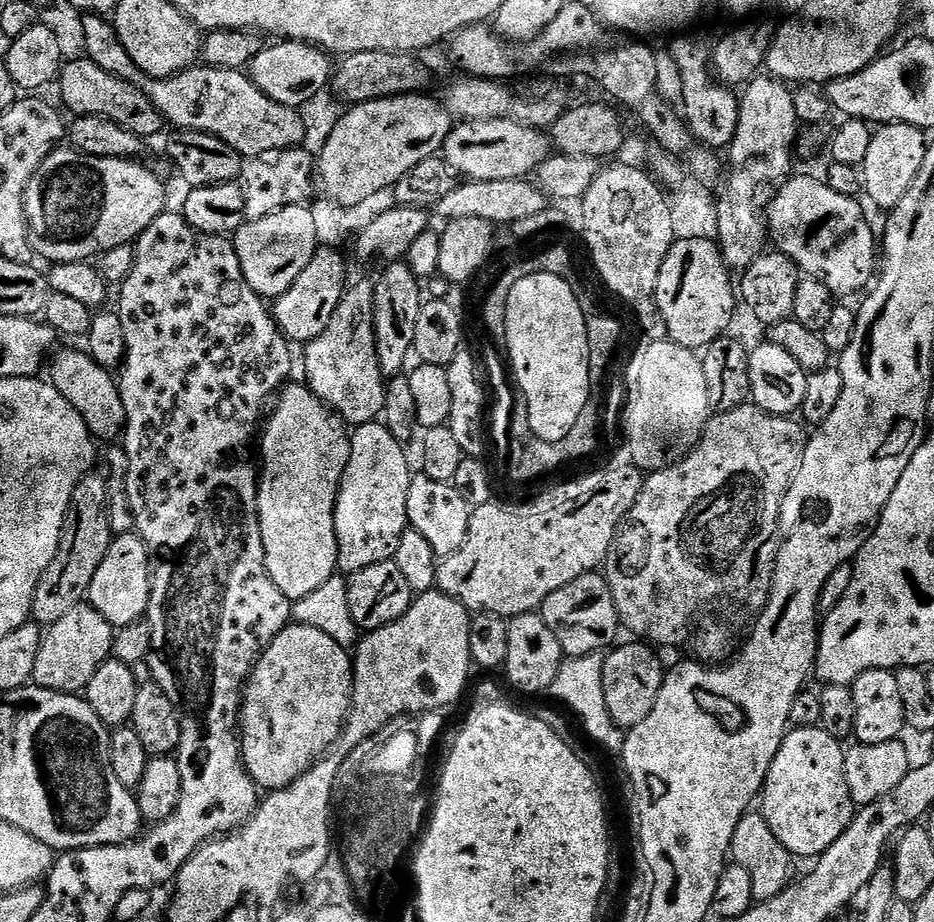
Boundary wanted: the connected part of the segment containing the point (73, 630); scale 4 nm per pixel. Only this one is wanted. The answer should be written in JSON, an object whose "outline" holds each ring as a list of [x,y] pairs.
{"outline":[[[82,602],[59,622],[47,625],[40,638],[38,662],[34,662],[32,680],[37,688],[80,694],[85,691],[95,671],[112,656],[114,629],[91,604]]]}

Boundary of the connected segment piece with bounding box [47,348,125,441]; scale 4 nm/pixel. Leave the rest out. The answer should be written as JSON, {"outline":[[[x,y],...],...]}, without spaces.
{"outline":[[[68,348],[65,352],[59,352],[51,357],[50,367],[47,369],[47,379],[52,387],[57,388],[68,399],[74,410],[78,410],[89,432],[97,441],[112,440],[115,436],[117,439],[123,433],[125,423],[120,388],[113,373],[102,367],[87,351],[75,352],[74,349]]]}

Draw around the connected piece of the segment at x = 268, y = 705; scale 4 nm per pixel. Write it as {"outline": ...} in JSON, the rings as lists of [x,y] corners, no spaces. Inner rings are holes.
{"outline":[[[289,623],[265,648],[244,686],[238,721],[244,765],[257,786],[275,790],[293,784],[336,743],[352,706],[353,667],[354,660],[349,649],[322,634],[322,630],[314,630],[314,626],[305,624]]]}

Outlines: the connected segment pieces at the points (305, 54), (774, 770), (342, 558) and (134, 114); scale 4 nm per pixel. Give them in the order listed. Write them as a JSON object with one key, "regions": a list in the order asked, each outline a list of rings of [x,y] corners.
{"regions":[[[[299,40],[272,42],[269,48],[268,45],[261,47],[260,53],[252,59],[250,77],[258,90],[274,102],[299,109],[310,98],[329,87],[333,79],[334,64],[328,60],[331,60],[329,53]]],[[[819,726],[793,727],[785,735],[758,800],[764,821],[770,830],[774,830],[778,842],[789,849],[823,850],[844,833],[846,826],[850,826],[858,808],[850,798],[850,786],[846,786],[845,751],[841,741],[826,734]]],[[[380,422],[361,424],[351,433],[352,449],[348,464],[344,468],[344,476],[340,480],[340,492],[336,496],[336,537],[338,538],[339,571],[351,574],[366,570],[378,562],[386,562],[395,557],[398,542],[402,534],[410,527],[406,510],[406,494],[410,490],[413,469],[408,469],[408,456],[405,445],[394,438],[387,426]]],[[[85,58],[65,63],[60,70],[59,84],[60,96],[65,104],[63,107],[65,109],[68,107],[76,116],[101,116],[113,120],[115,124],[122,126],[136,138],[156,136],[166,128],[165,119],[142,90],[100,69],[92,60]]]]}

